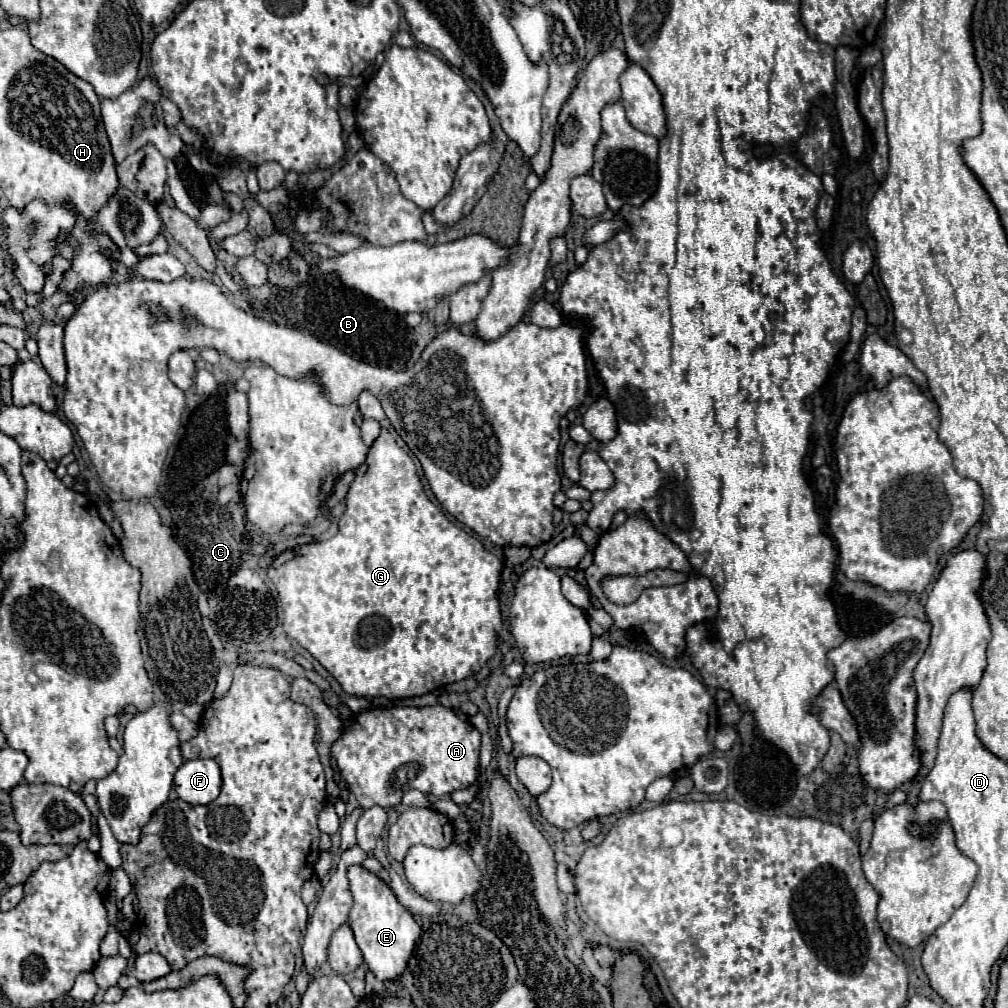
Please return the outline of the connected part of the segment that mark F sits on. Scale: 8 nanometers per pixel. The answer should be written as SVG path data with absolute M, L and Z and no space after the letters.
M189 760L175 774L175 792L197 806L213 802L221 792L221 770L215 760Z

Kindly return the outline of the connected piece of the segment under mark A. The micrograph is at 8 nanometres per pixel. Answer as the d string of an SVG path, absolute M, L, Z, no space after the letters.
M441 704L423 707L391 706L369 708L361 712L355 722L345 728L343 736L333 744L331 756L337 760L337 768L341 770L343 780L365 810L371 806L391 810L411 788L433 796L445 796L453 794L455 790L469 788L477 780L479 748L481 734L477 732L477 728L459 718L452 709Z

